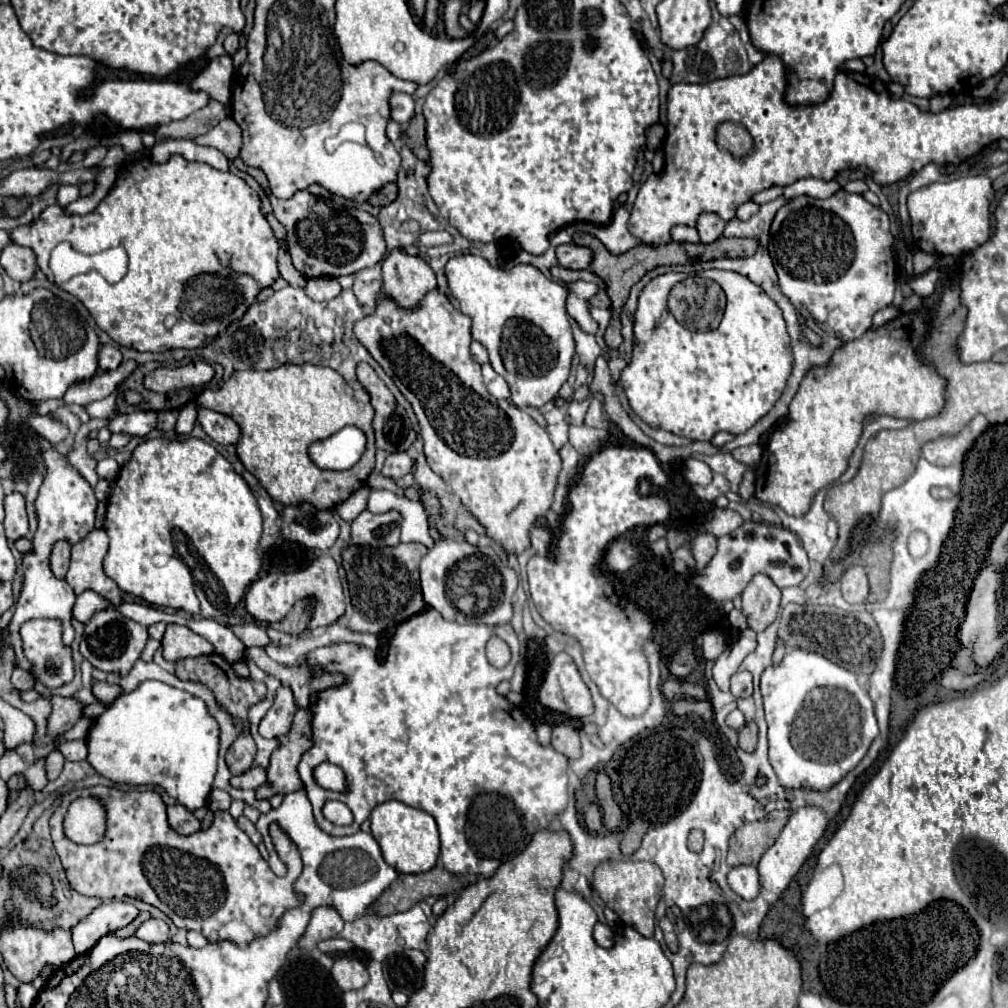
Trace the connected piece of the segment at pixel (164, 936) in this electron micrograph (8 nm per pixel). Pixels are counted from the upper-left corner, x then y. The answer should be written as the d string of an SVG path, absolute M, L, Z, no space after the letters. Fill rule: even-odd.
M151 918L139 926L135 936L145 940L147 944L163 944L169 940L169 926L163 920Z

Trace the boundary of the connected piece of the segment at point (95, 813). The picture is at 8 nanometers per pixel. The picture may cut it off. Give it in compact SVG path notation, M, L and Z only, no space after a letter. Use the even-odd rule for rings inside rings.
M77 798L65 816L65 834L77 844L95 844L105 834L105 810L97 798Z

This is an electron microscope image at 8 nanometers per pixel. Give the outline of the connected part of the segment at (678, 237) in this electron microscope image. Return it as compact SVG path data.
M675 226L675 228L671 228L671 240L695 244L695 242L699 242L699 236L697 236L697 230L691 226Z

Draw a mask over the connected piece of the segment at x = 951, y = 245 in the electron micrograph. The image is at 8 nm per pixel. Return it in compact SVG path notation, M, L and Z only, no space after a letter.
M985 174L965 176L951 182L935 182L909 194L911 232L917 246L929 254L967 254L985 244L991 234L991 198L995 196L991 180Z

